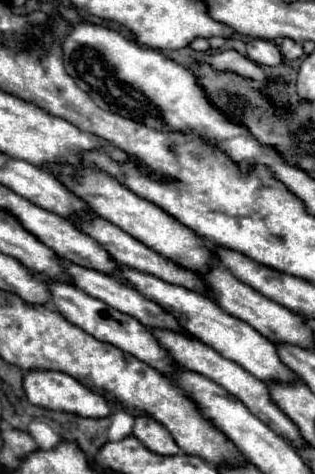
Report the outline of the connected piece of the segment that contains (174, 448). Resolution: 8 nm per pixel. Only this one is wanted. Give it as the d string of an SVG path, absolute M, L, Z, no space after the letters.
M149 416L135 418L133 436L147 450L151 450L151 452L155 452L159 456L175 456L175 454L179 454L179 446L169 436L169 432L161 424L157 424L153 418L149 418Z

